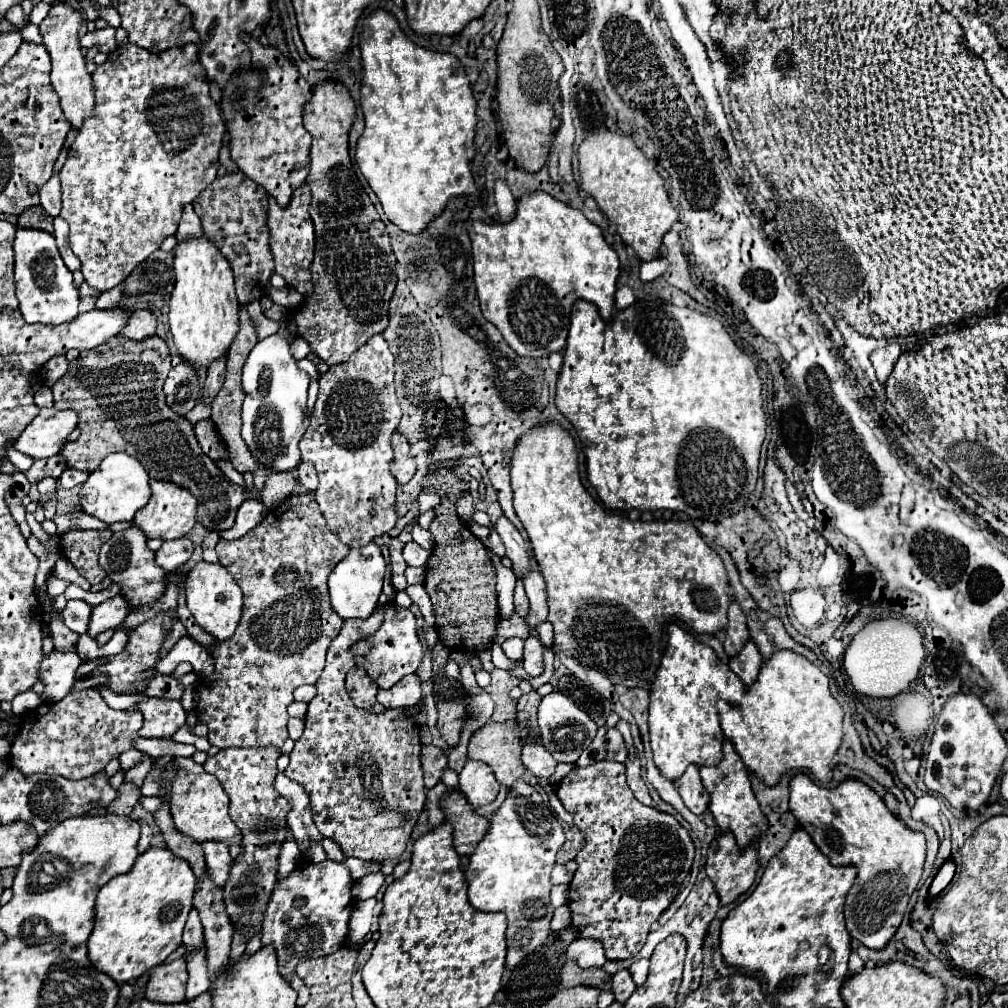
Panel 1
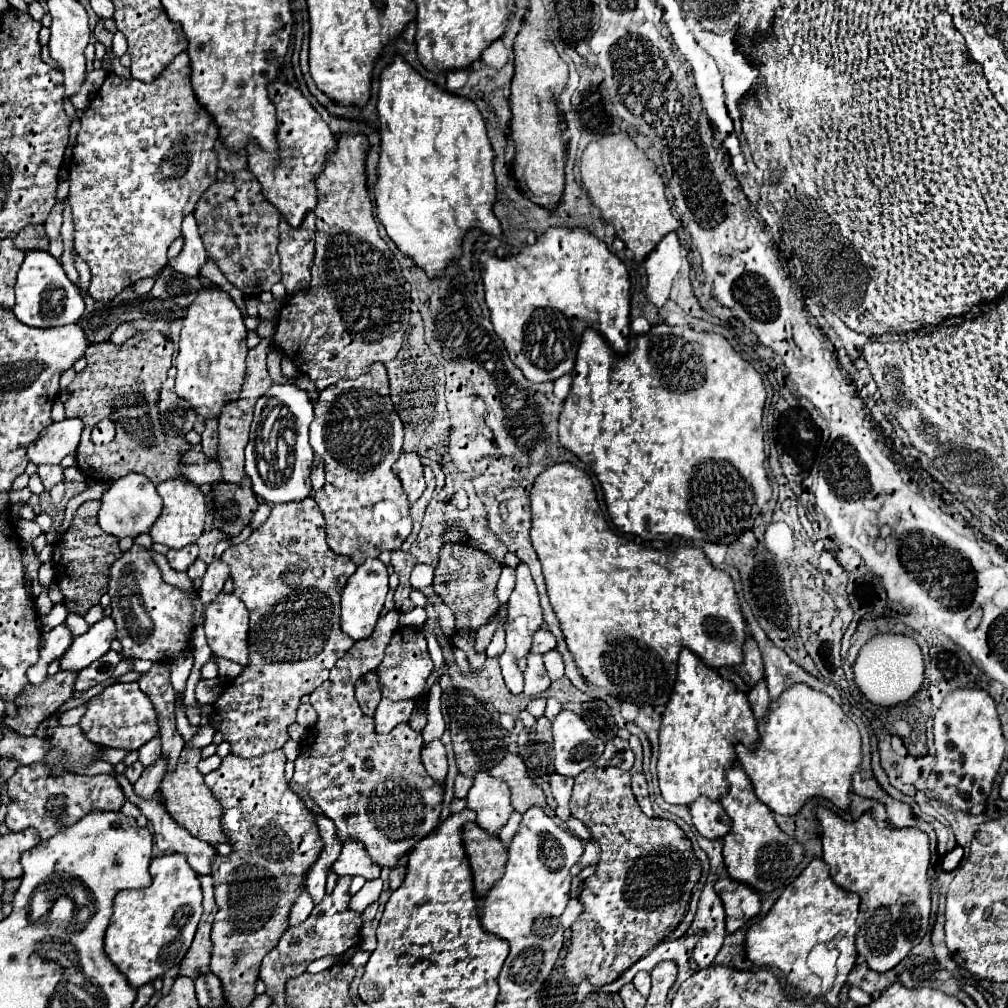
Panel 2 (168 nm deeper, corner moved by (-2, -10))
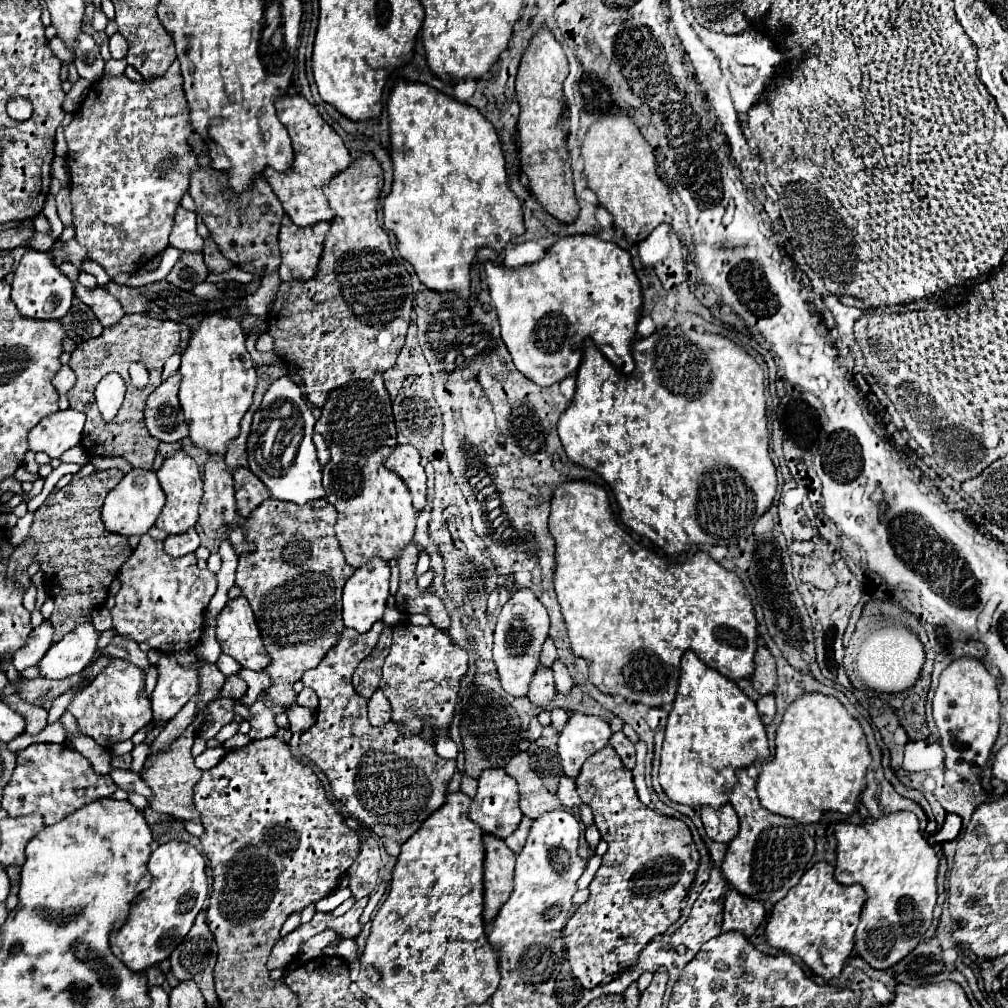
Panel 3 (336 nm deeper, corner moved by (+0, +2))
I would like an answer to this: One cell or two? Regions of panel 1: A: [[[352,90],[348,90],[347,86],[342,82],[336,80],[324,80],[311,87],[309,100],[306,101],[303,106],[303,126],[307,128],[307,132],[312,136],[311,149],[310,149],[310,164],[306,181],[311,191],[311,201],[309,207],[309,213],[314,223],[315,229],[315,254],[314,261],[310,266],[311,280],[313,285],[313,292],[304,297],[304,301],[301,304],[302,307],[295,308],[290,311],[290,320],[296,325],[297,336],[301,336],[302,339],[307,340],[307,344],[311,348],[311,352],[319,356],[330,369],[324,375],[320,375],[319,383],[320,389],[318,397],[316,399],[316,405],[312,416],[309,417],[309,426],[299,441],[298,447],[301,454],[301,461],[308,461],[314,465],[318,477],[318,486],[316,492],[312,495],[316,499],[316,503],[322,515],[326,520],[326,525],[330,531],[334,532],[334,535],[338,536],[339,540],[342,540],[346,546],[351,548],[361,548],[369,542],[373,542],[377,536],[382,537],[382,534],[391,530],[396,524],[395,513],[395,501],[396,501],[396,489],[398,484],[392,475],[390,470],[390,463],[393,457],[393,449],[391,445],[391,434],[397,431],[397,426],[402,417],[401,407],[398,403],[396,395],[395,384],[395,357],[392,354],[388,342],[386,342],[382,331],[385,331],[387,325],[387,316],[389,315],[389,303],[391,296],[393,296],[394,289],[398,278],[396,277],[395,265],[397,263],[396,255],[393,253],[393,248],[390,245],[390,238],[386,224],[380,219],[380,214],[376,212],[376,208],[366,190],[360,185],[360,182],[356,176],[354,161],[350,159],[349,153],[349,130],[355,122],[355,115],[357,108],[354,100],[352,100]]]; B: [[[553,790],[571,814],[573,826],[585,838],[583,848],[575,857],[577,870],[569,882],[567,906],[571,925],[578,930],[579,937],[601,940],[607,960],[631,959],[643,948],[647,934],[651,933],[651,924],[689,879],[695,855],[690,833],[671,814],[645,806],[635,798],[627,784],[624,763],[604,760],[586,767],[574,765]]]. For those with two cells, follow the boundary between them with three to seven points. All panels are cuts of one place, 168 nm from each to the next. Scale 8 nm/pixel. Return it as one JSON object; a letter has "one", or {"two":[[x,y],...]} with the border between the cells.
{"A":{"two":[[380,334],[372,335],[348,359],[330,366]]},"B":"one"}

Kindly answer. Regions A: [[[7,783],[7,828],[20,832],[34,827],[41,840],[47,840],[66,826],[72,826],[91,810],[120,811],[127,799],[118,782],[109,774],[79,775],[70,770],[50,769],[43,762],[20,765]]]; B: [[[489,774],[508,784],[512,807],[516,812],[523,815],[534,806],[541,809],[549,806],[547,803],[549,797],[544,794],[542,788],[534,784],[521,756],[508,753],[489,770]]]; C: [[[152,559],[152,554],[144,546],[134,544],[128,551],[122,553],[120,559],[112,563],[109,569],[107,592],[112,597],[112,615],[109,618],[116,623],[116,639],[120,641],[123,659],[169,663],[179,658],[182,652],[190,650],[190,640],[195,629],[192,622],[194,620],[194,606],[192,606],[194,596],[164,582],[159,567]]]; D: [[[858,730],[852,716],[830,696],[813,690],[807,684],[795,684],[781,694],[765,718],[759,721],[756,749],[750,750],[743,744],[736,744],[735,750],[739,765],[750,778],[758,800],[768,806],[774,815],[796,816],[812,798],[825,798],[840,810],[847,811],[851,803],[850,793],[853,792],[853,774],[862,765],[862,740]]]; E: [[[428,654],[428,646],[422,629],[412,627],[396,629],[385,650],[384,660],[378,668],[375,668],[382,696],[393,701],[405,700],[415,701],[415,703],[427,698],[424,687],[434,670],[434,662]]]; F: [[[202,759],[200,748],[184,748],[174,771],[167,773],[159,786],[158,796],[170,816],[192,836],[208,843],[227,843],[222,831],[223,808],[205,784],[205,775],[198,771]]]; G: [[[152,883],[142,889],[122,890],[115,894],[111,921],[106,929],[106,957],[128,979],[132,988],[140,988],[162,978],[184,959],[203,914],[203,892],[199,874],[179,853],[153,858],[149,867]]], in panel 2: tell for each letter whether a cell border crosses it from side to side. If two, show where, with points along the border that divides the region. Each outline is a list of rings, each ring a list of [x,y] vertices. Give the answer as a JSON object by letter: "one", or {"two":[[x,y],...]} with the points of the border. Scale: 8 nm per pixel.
{"A":"one","B":"one","C":"one","D":"one","E":"one","F":"one","G":"one"}

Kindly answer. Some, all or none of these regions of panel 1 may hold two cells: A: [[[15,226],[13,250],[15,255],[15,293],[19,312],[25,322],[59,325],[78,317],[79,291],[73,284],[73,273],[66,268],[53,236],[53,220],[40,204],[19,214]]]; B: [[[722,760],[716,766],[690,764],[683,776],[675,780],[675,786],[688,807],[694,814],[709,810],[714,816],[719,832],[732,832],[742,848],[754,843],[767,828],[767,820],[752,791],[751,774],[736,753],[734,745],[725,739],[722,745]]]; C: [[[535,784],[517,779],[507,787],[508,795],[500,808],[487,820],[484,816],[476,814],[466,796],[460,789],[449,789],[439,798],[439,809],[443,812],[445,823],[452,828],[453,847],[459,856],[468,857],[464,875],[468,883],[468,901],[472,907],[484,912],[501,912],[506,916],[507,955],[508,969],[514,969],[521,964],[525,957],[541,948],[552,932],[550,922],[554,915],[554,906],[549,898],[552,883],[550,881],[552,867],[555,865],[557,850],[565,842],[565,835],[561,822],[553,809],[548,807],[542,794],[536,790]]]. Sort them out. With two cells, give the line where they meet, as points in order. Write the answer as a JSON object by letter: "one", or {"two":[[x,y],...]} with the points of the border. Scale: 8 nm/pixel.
{"A":{"two":[[17,226],[25,228],[35,227],[52,233]]},"B":{"two":[[699,765],[698,772],[701,784],[707,792],[709,799],[707,809]]},"C":{"two":[[489,820],[484,835],[477,842],[468,857]]}}

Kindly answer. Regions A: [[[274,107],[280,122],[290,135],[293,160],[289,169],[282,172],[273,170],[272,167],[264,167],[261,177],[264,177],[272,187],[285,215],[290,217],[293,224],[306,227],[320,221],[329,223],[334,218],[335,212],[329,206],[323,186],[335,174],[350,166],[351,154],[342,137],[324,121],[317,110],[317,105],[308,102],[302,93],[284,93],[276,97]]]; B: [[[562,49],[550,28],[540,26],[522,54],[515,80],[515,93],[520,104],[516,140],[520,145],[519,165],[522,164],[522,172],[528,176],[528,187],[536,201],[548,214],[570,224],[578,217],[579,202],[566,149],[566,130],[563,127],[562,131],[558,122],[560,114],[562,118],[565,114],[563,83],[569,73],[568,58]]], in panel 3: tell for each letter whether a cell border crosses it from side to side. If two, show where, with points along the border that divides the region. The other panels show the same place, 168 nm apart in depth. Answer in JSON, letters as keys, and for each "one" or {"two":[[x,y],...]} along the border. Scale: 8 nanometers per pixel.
{"A":"one","B":"one"}

